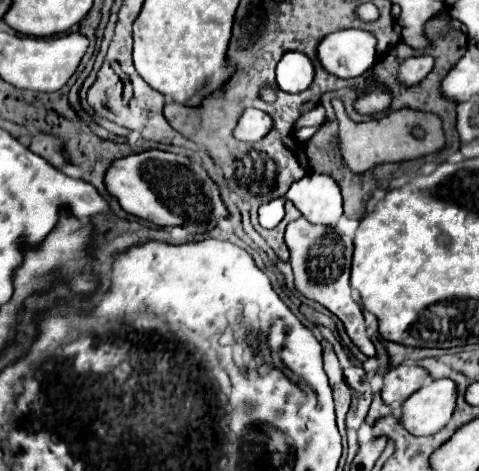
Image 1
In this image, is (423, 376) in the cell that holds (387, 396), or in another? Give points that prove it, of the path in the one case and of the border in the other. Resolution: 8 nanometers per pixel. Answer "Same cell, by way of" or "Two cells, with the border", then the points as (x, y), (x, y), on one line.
Same cell, by way of (405, 390)

